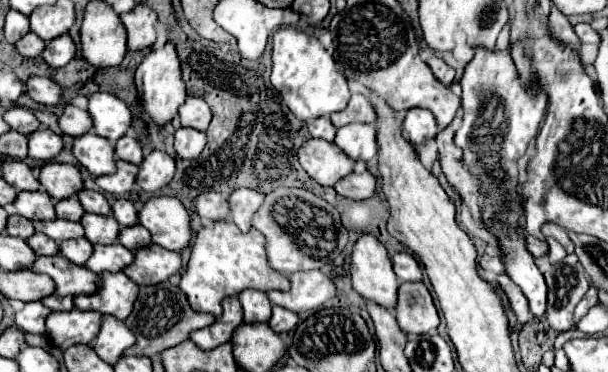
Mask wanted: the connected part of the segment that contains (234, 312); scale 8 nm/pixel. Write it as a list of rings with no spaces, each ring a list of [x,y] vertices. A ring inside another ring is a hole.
[[[227,297],[223,301],[223,315],[215,321],[215,325],[209,325],[201,331],[193,331],[191,339],[201,349],[213,349],[217,345],[223,345],[223,343],[231,341],[233,331],[241,323],[243,323],[243,309],[239,307],[239,299],[237,297]]]

